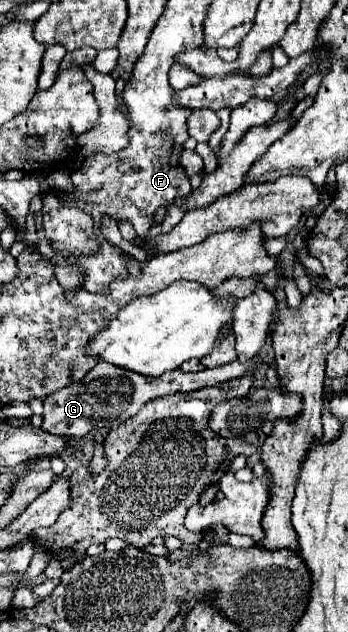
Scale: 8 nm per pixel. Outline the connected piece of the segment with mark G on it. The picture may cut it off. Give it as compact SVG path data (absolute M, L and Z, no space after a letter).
M238 360L202 370L202 372L182 372L182 370L172 370L166 372L164 376L152 380L148 376L140 376L136 372L120 372L118 368L112 368L110 364L96 364L80 382L68 384L62 390L52 392L44 400L44 412L42 412L42 430L48 434L56 436L74 436L82 438L92 430L98 428L114 428L116 424L122 424L126 418L136 414L142 404L158 398L158 396L168 396L176 392L192 392L200 390L206 386L216 386L232 378L244 376L244 372L256 370L260 366L260 360L248 360L248 364L240 364Z

